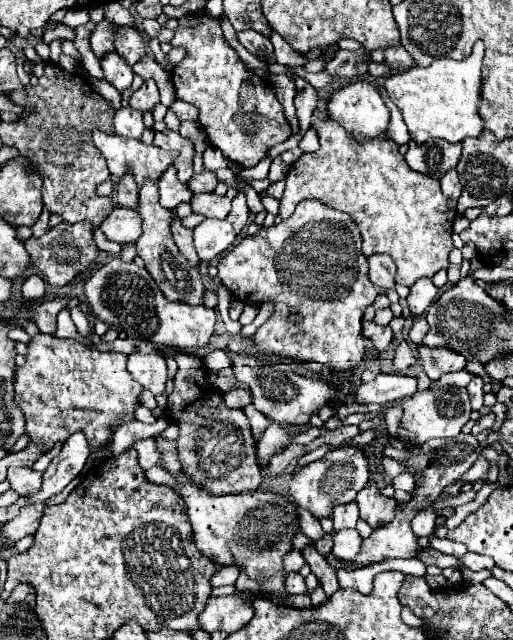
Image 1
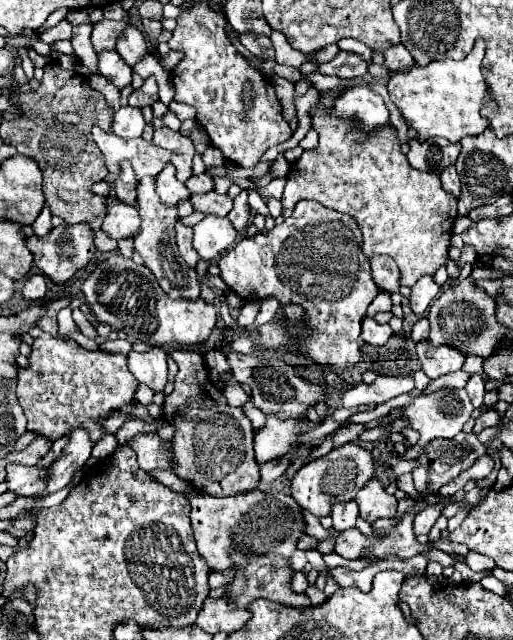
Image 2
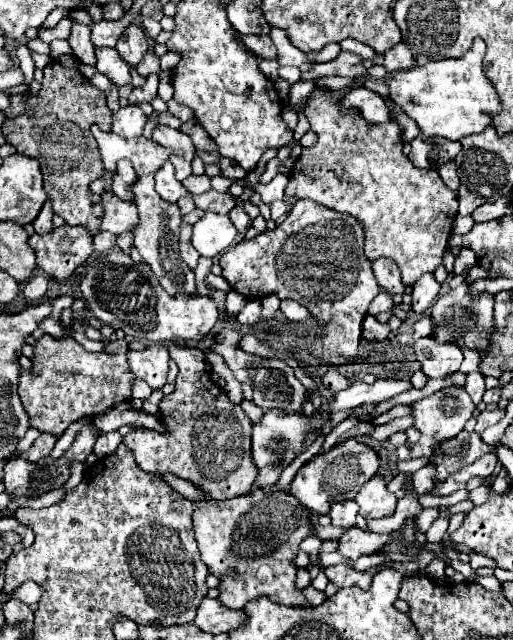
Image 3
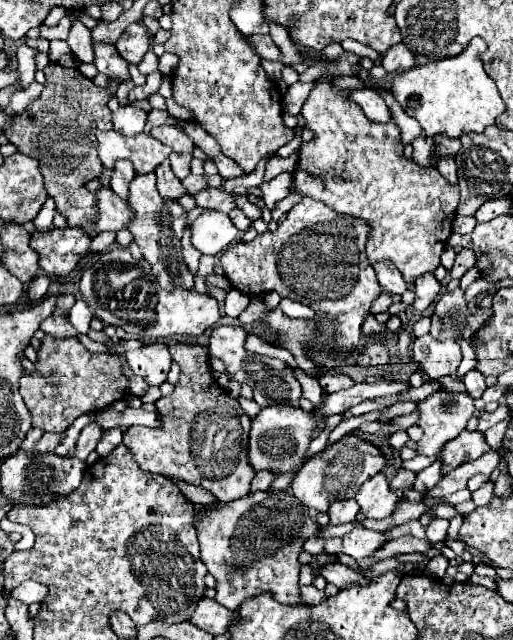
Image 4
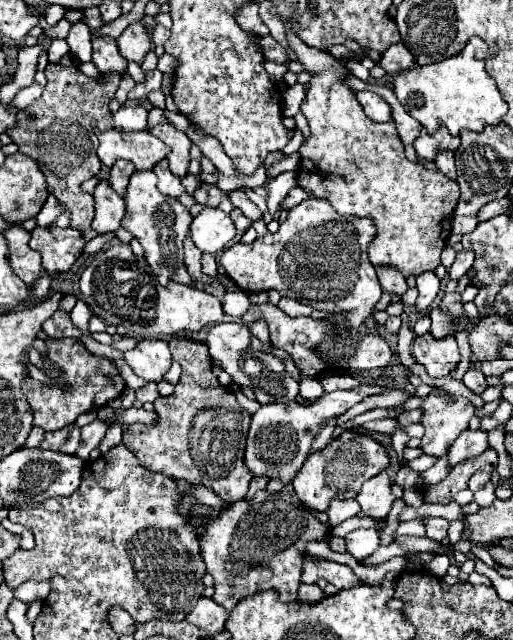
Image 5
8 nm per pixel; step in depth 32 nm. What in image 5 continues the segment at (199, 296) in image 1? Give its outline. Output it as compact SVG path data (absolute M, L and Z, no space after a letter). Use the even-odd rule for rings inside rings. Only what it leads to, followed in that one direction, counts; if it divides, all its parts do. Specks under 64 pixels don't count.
M134 172L124 200L126 200L126 210L128 210L124 228L132 232L134 238L142 244L144 258L152 266L152 272L158 276L158 282L162 286L168 286L168 282L192 286L194 282L182 258L182 240L186 232L190 230L190 222L192 222L190 212L176 198L160 194L160 190L156 188L154 172Z

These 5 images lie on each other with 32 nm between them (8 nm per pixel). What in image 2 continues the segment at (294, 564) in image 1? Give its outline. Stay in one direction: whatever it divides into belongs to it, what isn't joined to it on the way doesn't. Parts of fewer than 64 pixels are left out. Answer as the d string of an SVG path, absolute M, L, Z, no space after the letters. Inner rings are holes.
M296 550L296 552L288 558L288 568L294 570L294 572L302 570L306 564L308 564L308 560L306 560L306 554L304 554L302 550Z

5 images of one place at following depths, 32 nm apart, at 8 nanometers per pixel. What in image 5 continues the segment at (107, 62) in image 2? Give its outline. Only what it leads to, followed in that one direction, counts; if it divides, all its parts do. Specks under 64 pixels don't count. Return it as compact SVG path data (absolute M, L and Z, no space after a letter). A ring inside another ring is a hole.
M108 36L92 38L92 48L94 48L92 62L96 64L100 74L108 74L108 72L116 72L120 76L126 74L128 62L120 56L116 42L112 38L108 38Z

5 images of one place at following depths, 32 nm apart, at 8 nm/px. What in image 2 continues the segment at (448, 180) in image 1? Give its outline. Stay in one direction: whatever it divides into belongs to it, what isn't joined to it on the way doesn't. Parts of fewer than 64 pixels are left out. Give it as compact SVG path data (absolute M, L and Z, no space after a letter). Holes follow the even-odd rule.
M448 166L448 168L442 172L440 180L442 180L444 190L446 190L448 194L452 194L452 196L456 196L456 198L460 196L460 180L458 180L458 174L456 174L456 168L454 168L454 166Z

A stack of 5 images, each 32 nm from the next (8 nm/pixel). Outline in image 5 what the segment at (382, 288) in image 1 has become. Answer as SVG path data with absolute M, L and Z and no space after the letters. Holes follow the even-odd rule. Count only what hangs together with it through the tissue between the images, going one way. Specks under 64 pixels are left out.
M376 266L376 274L378 274L382 290L386 290L390 294L398 294L398 296L402 296L408 290L404 276L396 268L392 268L392 266Z

